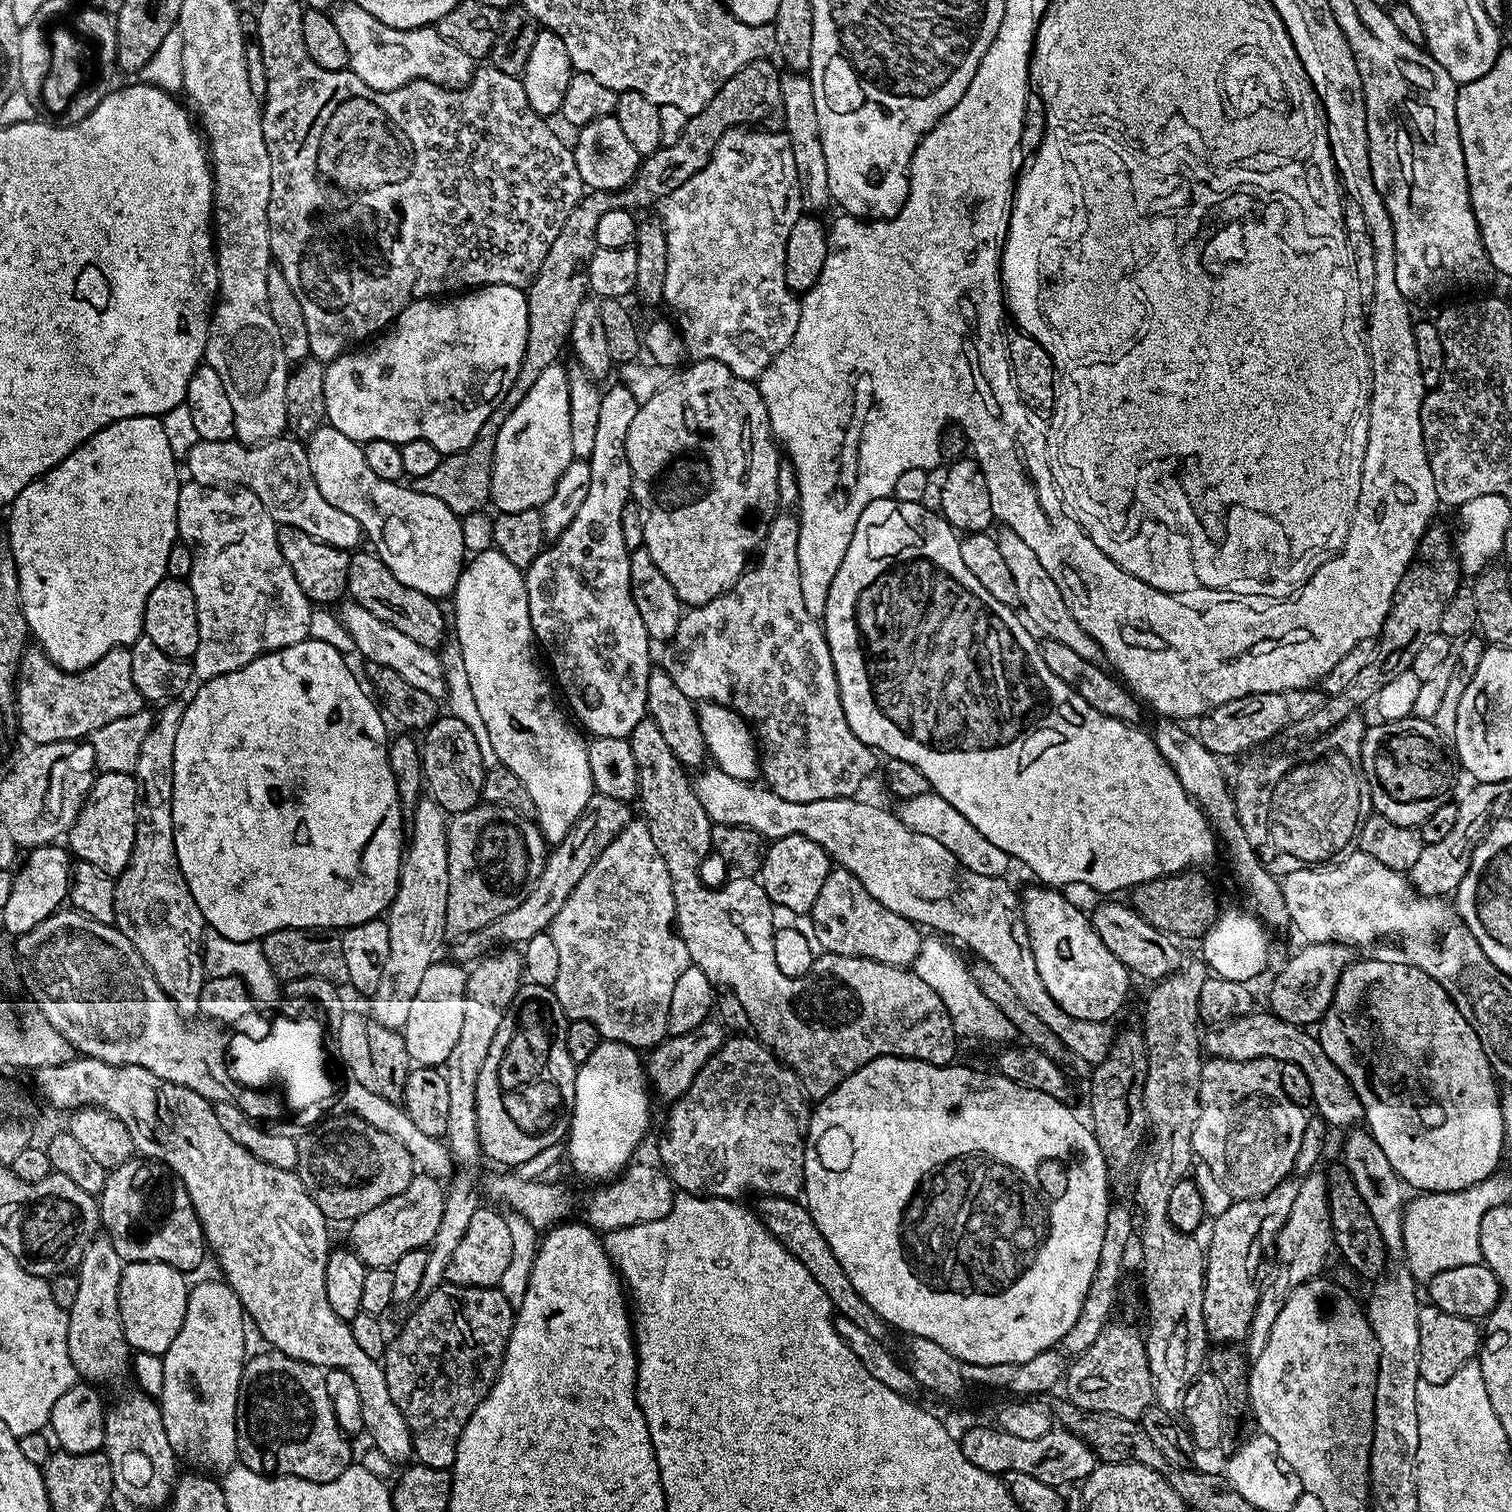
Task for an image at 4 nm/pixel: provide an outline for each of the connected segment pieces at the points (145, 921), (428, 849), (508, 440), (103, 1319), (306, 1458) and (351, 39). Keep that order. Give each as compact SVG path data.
M168 702L163 705L164 708L159 713L155 713L152 725L150 726L150 734L146 734L146 738L142 741L142 750L138 753L138 766L135 770L136 790L138 800L136 806L136 829L134 830L134 850L127 868L115 877L116 889L114 890L114 914L116 915L116 923L114 927L122 934L126 934L126 938L130 938L130 942L134 946L134 950L138 950L138 954L142 954L142 958L146 962L146 966L154 974L154 978L158 982L158 986L162 986L171 1000L176 1004L176 1009L181 1016L185 1018L195 1017L199 1010L199 995L206 981L206 973L204 971L204 930L205 923L202 914L198 910L198 902L194 902L194 898L190 894L190 886L186 886L186 878L182 874L182 870L178 866L178 854L174 846L174 810L172 809L172 799L174 798L174 741L178 738L178 726L182 726L182 714L184 713L184 704L180 702Z
M421 798L416 804L414 814L410 818L412 824L412 832L410 828L410 835L406 840L406 847L402 852L402 859L400 862L400 884L396 888L396 893L392 899L392 905L388 908L386 919L388 922L388 929L390 930L390 955L386 958L386 966L382 969L382 978L378 981L378 990L374 990L374 994L370 998L372 1004L372 1012L370 1016L375 1023L382 1026L390 1026L397 1030L403 1030L406 1026L406 1017L410 1015L410 1005L414 1002L414 994L418 994L418 986L422 986L422 978L426 978L426 970L430 970L430 966L437 963L438 956L436 951L440 948L440 943L446 940L446 933L444 927L446 926L446 902L448 901L448 891L450 890L450 874L448 873L448 821L450 819L449 813L445 812L442 806L438 806L438 802L431 798Z
M557 362L546 366L530 386L526 398L514 406L510 418L498 430L496 453L492 463L492 499L495 511L513 512L543 508L554 494L562 470L574 459L570 450L570 382L568 369Z
M104 1234L87 1241L82 1251L80 1269L75 1273L78 1298L74 1306L67 1309L70 1362L74 1362L81 1381L105 1386L114 1383L119 1376L127 1377L130 1372L130 1349L122 1330L122 1314L118 1310L118 1282L122 1282L125 1261L120 1259L118 1250L114 1250Z
M264 1350L261 1356L245 1359L236 1403L236 1451L241 1465L273 1478L297 1476L310 1482L330 1482L353 1463L349 1437L338 1426L326 1394L325 1369Z
M355 2L337 3L331 17L334 26L338 26L342 42L346 42L348 68L374 90L389 92L406 86L411 80L429 80L450 88L462 88L472 83L472 76L478 67L477 61L472 60L470 54L458 50L458 46L446 42L446 38L442 38L435 27L386 26Z

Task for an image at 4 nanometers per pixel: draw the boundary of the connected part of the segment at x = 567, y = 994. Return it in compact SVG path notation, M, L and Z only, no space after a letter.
M633 819L632 823L626 825L614 838L614 842L610 842L610 846L606 846L606 850L602 850L602 854L596 859L594 866L590 866L590 870L586 870L586 874L582 874L582 882L578 882L578 886L574 886L570 898L566 898L566 906L562 906L562 910L558 910L550 931L554 938L554 947L558 949L558 978L554 985L554 991L564 1015L569 1020L590 1022L600 1031L600 1035L605 1041L615 1042L621 1046L629 1044L632 1048L644 1048L643 1050L655 1048L661 1040L669 1035L674 986L678 982L678 978L682 978L682 970L690 967L690 961L686 942L682 942L676 927L676 903L674 902L674 886L670 882L670 870L666 870L666 862L662 858L662 854L658 854L658 846L654 846L654 838L650 838L650 830L643 819Z

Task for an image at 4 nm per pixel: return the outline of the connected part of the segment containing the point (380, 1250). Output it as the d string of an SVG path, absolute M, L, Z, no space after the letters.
M413 1175L410 1186L406 1186L402 1194L394 1194L394 1198L382 1202L382 1206L374 1206L374 1210L366 1210L366 1214L351 1221L347 1243L364 1263L365 1269L391 1269L402 1254L410 1254L410 1250L419 1248L427 1249L431 1245L434 1234L438 1234L444 1209L446 1188L440 1184L443 1183L435 1176Z

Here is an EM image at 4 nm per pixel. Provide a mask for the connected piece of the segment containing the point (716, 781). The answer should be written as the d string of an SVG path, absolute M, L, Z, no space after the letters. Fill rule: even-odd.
M715 766L705 767L704 770L700 777L695 777L694 787L698 802L713 824L733 824L749 828L769 841L798 834L810 838L810 842L818 842L818 846L822 846L822 850L826 850L839 867L850 870L850 874L854 874L854 878L858 878L858 882L862 882L862 886L866 886L866 890L870 890L870 894L878 898L878 902L882 902L886 910L894 910L894 914L917 926L925 929L928 927L933 933L943 934L953 941L961 940L975 953L975 957L994 966L994 970L998 970L998 974L1006 978L1006 983L1014 990L1014 994L1018 994L1018 998L1026 1002L1030 1014L1038 1014L1038 1018L1046 1022L1046 1026L1060 1039L1067 1051L1069 1048L1078 1059L1085 1060L1088 1066L1099 1064L1107 1056L1114 1039L1114 1032L1108 1029L1109 1025L1098 1020L1079 1020L1066 1014L1066 1010L1062 1010L1062 1006L1058 1006L1058 1002L1050 998L1050 990L1042 986L1042 978L1038 978L1038 966L1034 966L1032 939L1028 936L1028 927L1024 925L1021 897L1007 884L1004 876L974 874L974 870L960 864L958 858L954 858L954 854L946 850L946 846L942 846L942 842L930 838L930 834L918 834L910 830L900 821L895 811L887 812L876 804L863 804L860 798L786 802L786 798L778 798L778 794L774 794L767 786L755 788L755 783L730 778L730 774Z

